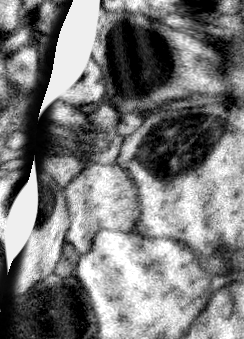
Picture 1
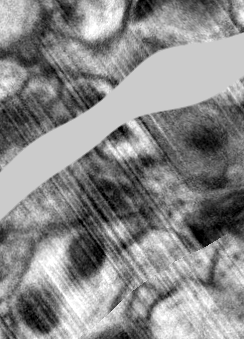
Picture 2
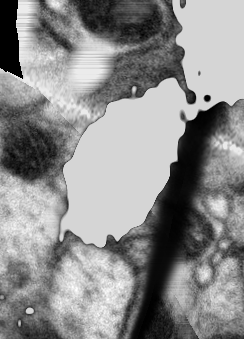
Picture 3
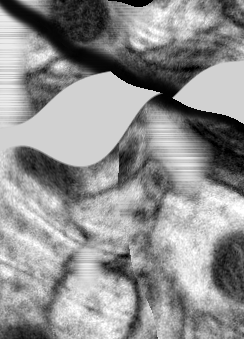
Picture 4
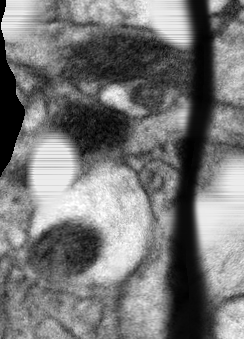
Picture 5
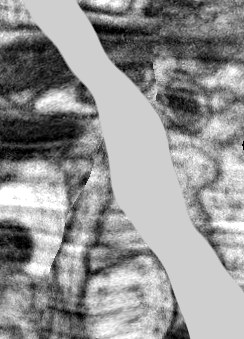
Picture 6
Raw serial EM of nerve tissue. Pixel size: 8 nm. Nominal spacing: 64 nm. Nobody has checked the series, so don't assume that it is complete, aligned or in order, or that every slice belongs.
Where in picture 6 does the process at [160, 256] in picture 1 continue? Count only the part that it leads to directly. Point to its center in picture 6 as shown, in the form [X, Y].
[139, 301]

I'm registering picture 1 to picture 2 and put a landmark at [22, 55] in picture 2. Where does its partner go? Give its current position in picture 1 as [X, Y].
[2, 27]

